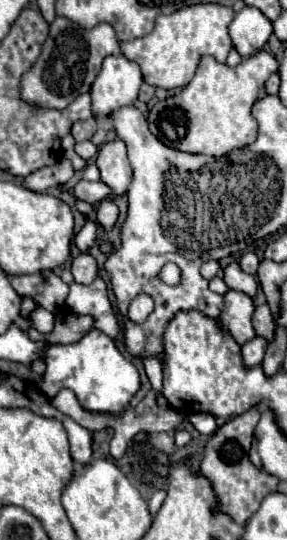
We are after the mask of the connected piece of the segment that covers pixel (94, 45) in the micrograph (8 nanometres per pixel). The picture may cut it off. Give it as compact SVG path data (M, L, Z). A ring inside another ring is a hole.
M56 18L50 24L50 34L38 62L22 76L22 98L26 102L38 102L46 108L62 110L80 94L90 92L104 58L116 54L120 54L120 44L110 24L98 24L92 30L82 30L68 18Z

